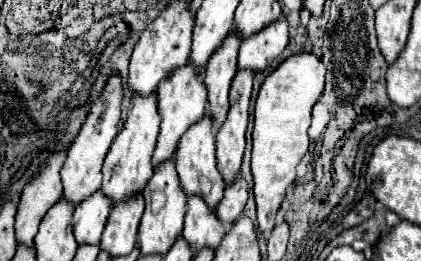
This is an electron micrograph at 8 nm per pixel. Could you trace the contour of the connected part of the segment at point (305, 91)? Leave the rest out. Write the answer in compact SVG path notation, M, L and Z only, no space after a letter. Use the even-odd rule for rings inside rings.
M297 54L287 58L273 70L255 100L255 126L253 126L253 194L257 202L259 232L269 234L275 226L275 214L281 208L287 188L297 178L297 164L309 150L307 130L311 126L311 108L323 92L325 66L315 54Z

